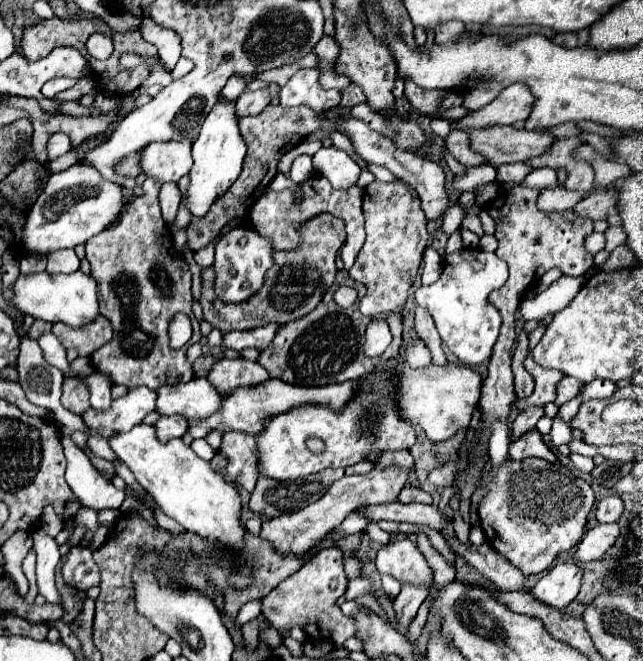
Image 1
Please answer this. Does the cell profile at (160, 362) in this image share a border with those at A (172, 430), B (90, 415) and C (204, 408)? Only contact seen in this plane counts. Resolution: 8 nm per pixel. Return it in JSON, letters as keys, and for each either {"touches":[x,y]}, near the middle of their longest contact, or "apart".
{"A":"apart","B":{"touches":[144,386]},"C":{"touches":[174,383]}}

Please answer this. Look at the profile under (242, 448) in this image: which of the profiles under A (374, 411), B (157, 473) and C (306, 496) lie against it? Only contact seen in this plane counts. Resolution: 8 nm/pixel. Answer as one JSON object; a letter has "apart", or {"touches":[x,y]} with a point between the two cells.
{"A":{"touches":[258,455]},"B":{"touches":[230,480]},"C":{"touches":[255,484]}}

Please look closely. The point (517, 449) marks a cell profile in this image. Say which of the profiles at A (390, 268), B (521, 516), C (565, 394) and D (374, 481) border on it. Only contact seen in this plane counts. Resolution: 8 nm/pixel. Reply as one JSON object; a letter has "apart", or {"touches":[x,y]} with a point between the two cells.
{"A":"apart","B":{"touches":[535,457]},"C":"apart","D":"apart"}

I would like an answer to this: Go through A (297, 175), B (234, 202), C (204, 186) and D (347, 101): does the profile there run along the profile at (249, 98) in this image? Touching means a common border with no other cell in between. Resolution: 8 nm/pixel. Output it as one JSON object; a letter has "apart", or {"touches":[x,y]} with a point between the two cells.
{"A":"apart","B":{"touches":[256,114]},"C":{"touches":[235,112]},"D":"apart"}

